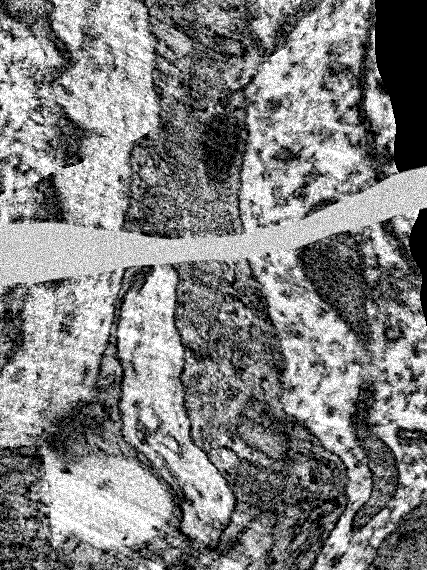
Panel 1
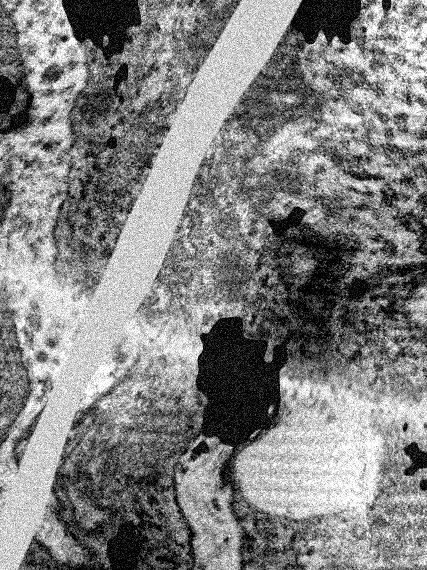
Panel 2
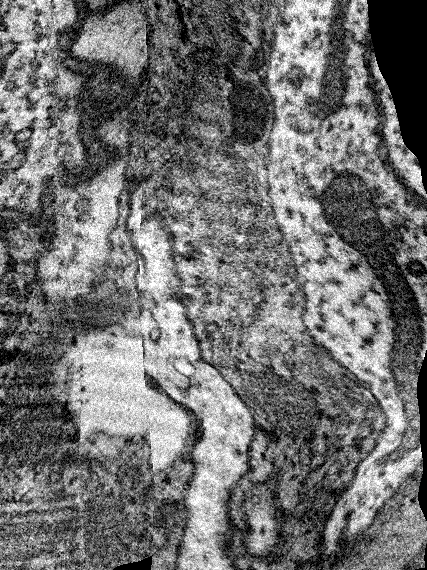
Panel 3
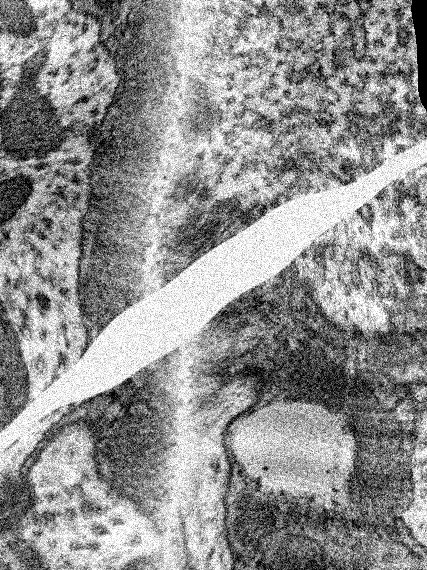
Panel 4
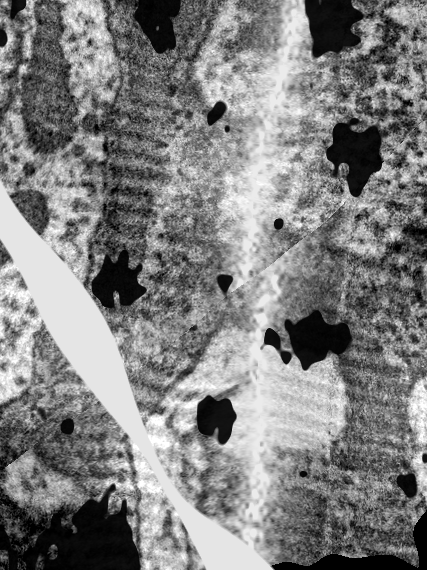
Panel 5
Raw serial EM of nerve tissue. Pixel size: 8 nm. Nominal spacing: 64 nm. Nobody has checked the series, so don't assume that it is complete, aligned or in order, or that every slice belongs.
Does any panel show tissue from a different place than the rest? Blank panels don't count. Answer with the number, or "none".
none

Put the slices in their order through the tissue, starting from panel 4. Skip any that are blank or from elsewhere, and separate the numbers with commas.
4, 5, 2, 3, 1

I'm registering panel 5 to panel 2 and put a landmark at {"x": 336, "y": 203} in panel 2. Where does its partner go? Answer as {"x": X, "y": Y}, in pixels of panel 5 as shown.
{"x": 316, "y": 184}

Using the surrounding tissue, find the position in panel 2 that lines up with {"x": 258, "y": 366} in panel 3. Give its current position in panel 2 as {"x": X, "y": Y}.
{"x": 173, "y": 408}

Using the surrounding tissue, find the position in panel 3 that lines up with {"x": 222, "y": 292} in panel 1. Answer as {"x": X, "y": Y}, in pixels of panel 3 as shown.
{"x": 243, "y": 239}

